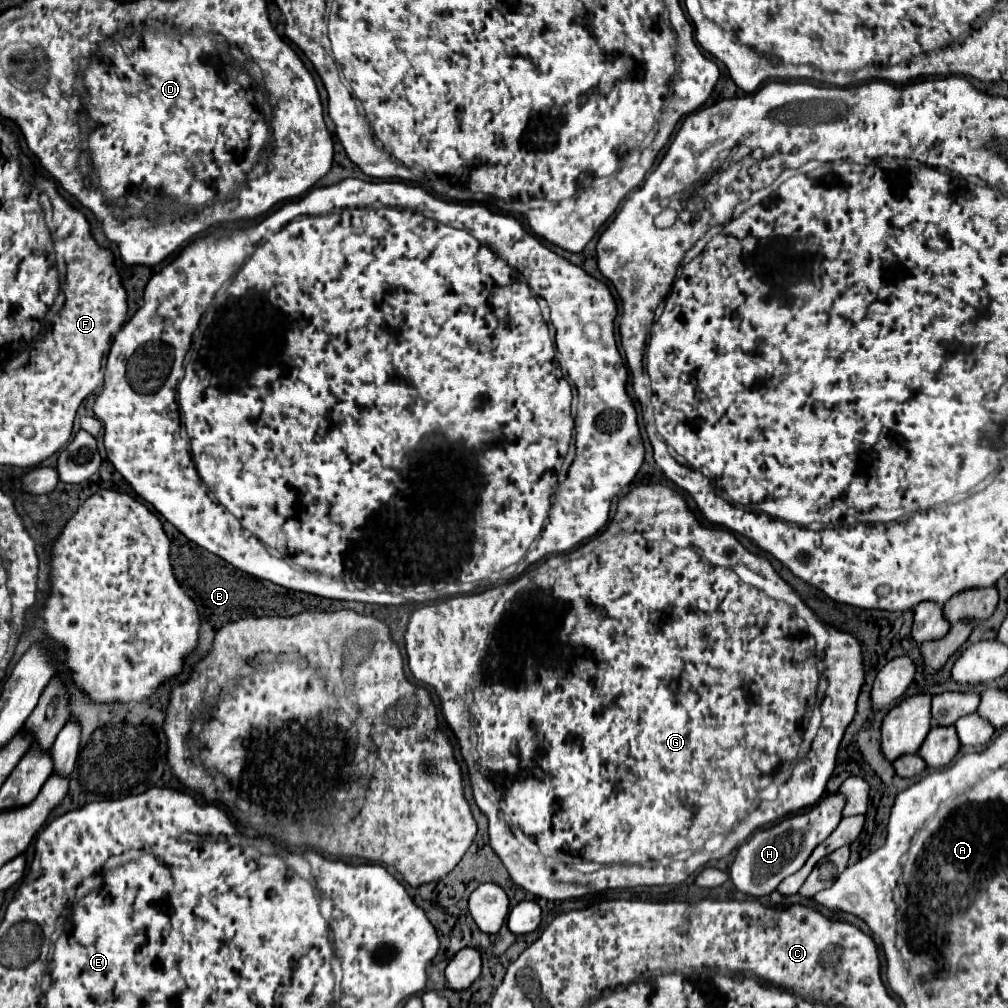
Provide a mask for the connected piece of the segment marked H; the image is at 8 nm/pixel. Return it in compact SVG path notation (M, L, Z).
M834 791L834 793L828 793L814 809L800 815L790 815L780 823L776 823L774 827L754 833L744 845L738 847L736 859L730 869L730 877L734 885L742 893L748 893L752 897L770 895L772 891L776 891L778 883L788 875L796 873L806 863L810 853L824 839L832 835L832 831L842 821L842 809L844 809L844 795L840 791Z

